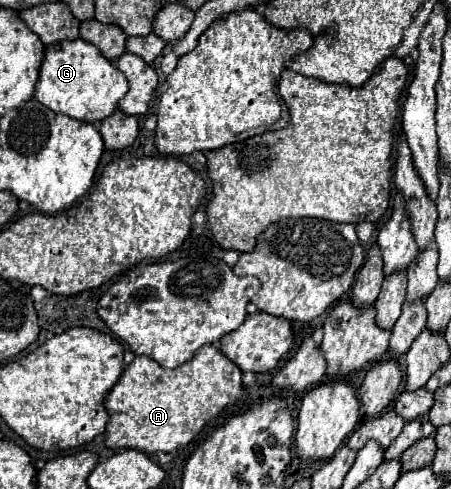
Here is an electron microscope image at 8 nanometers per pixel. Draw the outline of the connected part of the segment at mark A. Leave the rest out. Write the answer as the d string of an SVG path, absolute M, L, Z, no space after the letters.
M216 344L202 346L188 362L166 370L148 356L136 356L104 400L108 424L104 444L112 450L134 448L146 454L188 446L206 422L234 404L242 394L242 372Z

